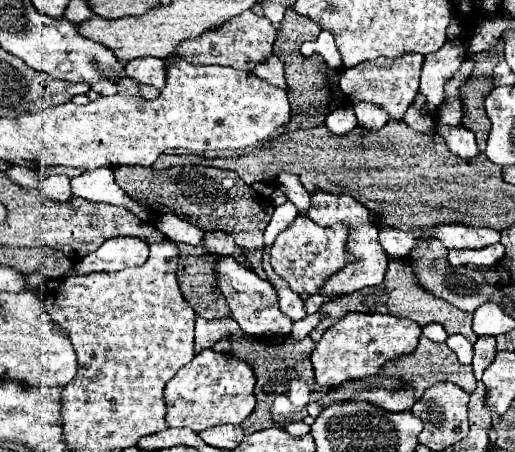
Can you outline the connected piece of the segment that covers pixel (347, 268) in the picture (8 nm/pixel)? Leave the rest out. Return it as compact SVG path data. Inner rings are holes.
M314 192L312 194L312 204L306 216L316 222L318 226L334 226L334 224L344 224L348 228L348 238L346 238L346 252L350 256L350 262L344 264L336 274L332 274L320 288L320 294L326 298L350 294L354 290L366 288L366 286L376 286L384 280L386 268L388 268L388 254L384 248L380 248L378 242L378 226L372 222L370 212L352 196L336 196L328 192Z

